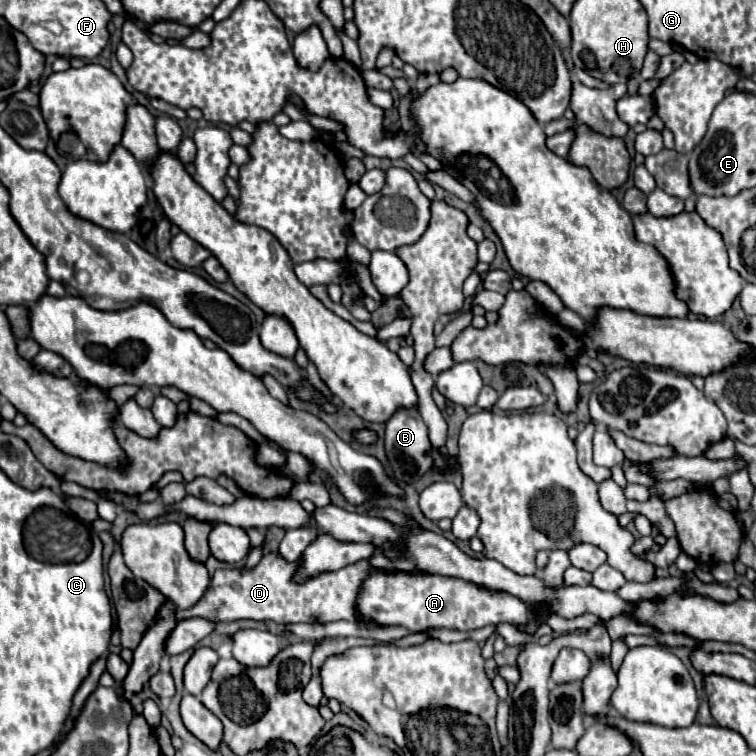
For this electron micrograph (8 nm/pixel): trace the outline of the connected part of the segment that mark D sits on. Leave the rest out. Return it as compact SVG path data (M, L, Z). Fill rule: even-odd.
M265 555L253 569L219 569L205 595L199 603L187 611L177 609L177 619L205 617L217 623L235 621L235 619L255 619L255 621L275 621L275 623L331 623L339 619L359 621L355 611L355 599L363 579L369 575L371 565L359 561L347 565L333 573L321 573L315 579L309 579L303 585L291 581L299 561L287 563L281 555Z

